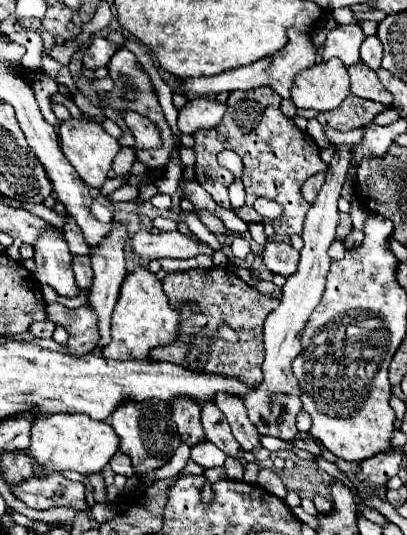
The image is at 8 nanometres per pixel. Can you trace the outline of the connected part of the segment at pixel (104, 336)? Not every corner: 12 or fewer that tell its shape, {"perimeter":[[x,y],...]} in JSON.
{"perimeter":[[120,223],[92,249],[88,295],[98,317],[98,347],[110,343],[110,315],[126,277]]}

